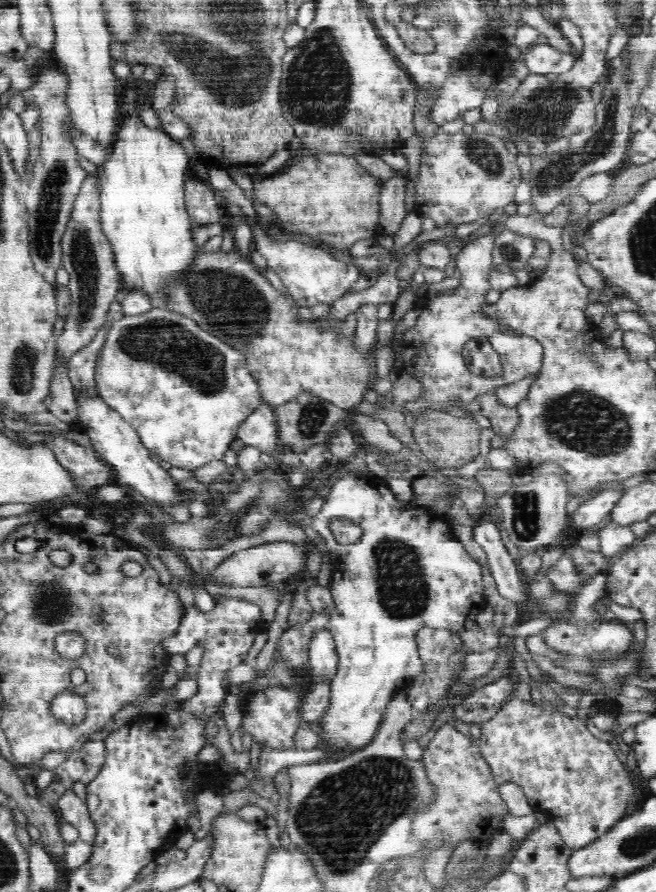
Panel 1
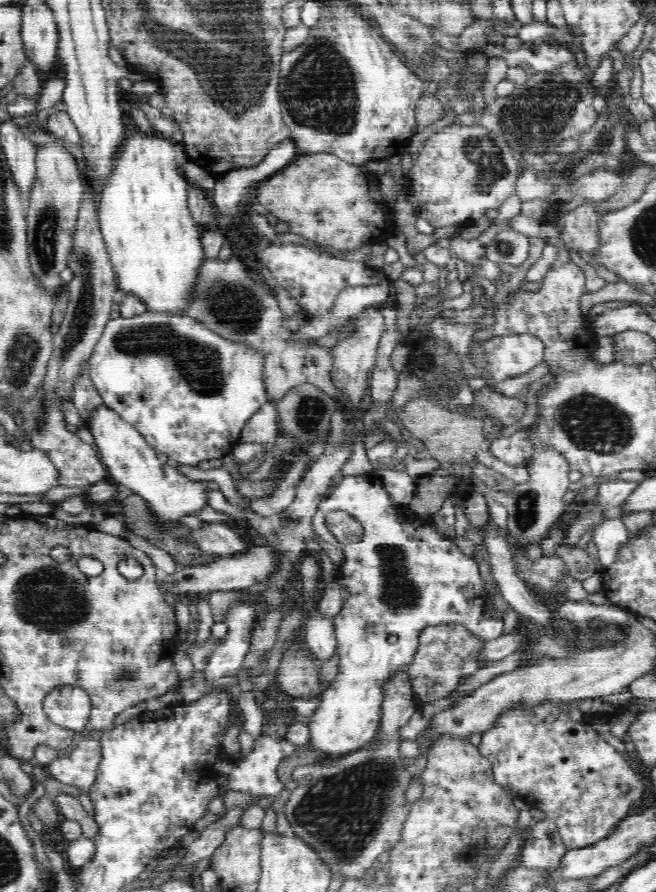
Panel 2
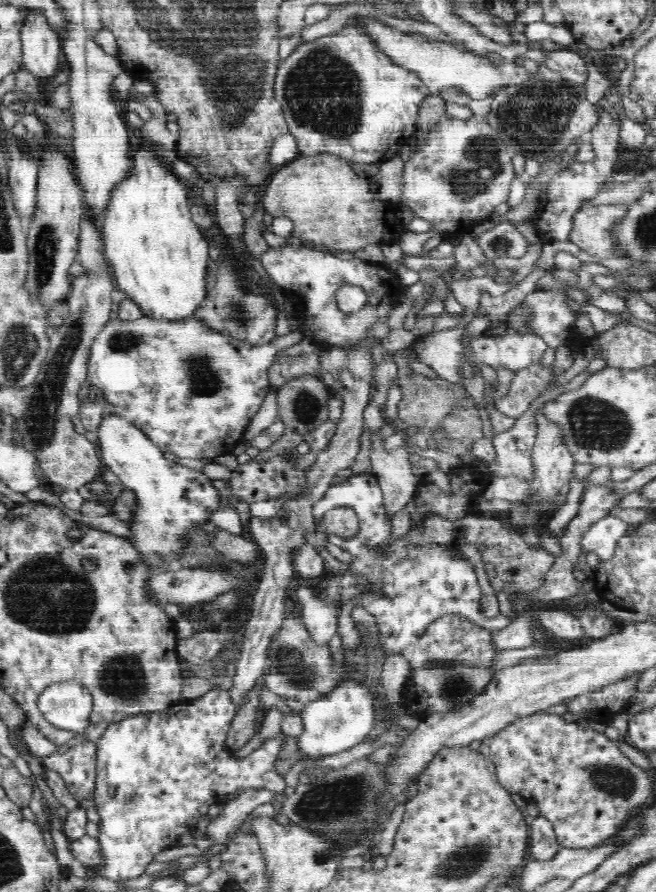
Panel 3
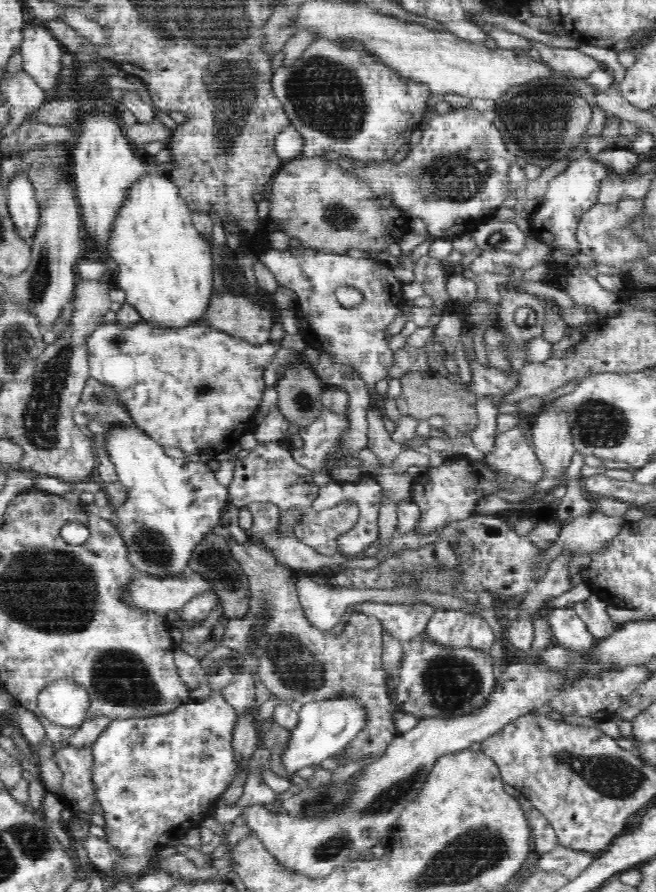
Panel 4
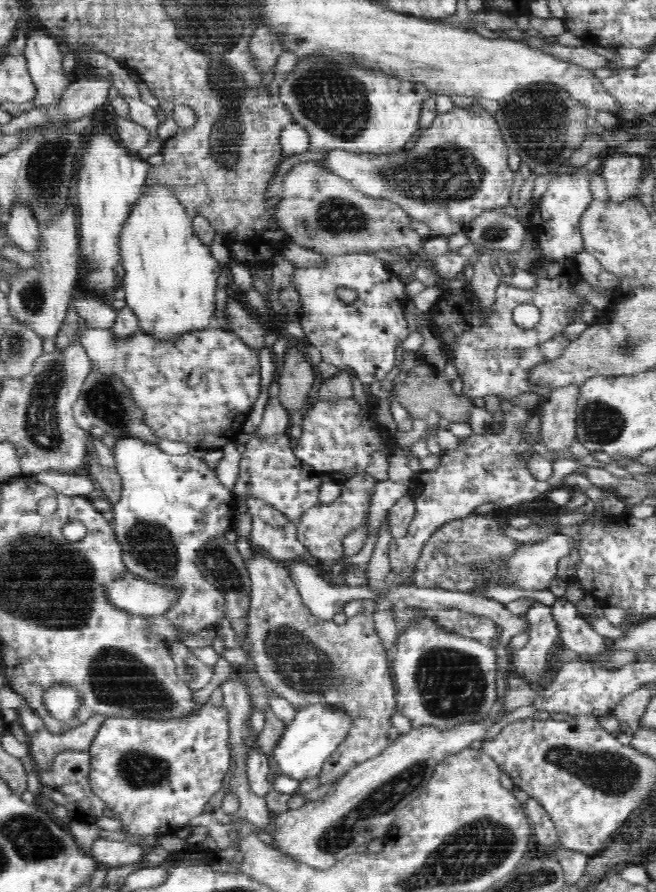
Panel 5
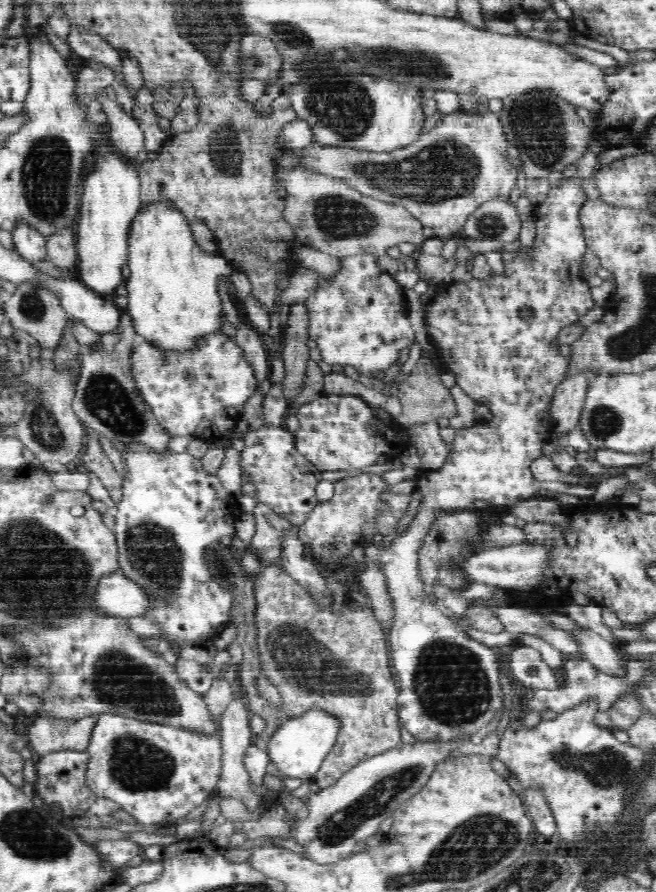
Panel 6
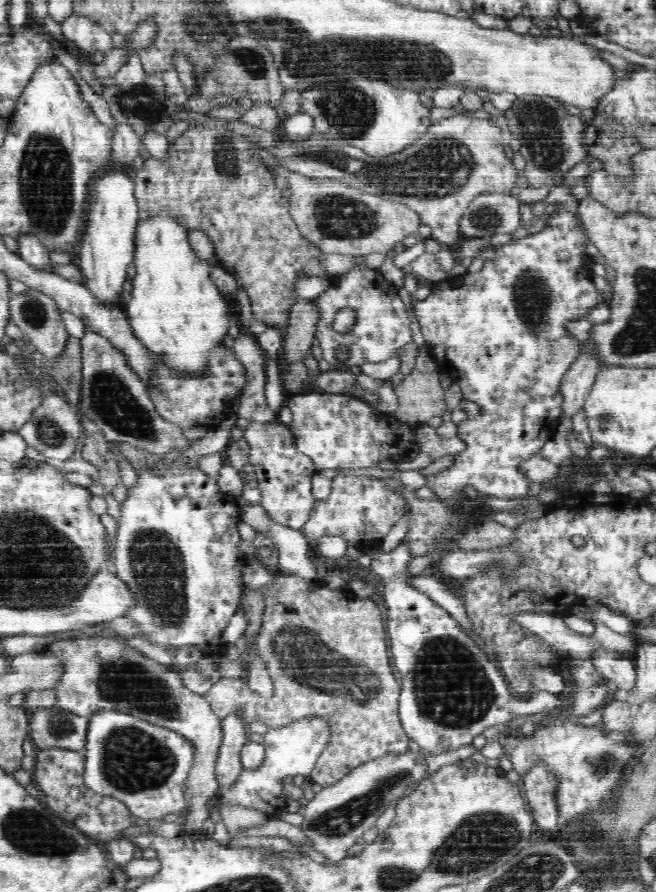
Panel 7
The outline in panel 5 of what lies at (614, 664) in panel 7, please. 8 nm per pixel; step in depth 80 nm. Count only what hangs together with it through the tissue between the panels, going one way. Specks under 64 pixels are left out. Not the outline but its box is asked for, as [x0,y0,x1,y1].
[552,600,610,656]

